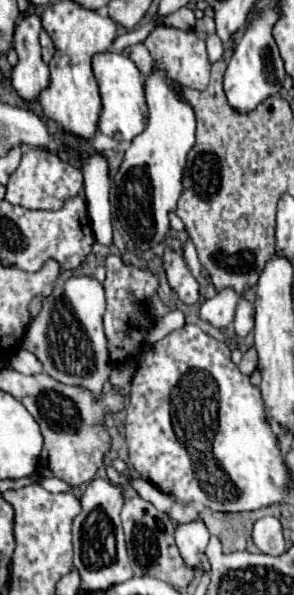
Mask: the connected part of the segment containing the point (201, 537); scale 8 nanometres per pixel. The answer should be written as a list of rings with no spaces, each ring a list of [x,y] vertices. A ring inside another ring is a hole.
[[[200,519],[176,527],[176,545],[180,549],[180,555],[182,555],[184,563],[190,569],[200,567],[204,549],[208,545],[208,539],[210,539],[210,533]]]

